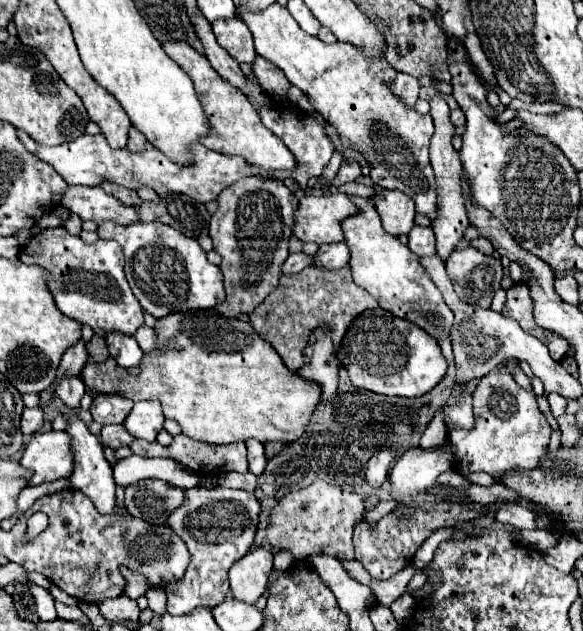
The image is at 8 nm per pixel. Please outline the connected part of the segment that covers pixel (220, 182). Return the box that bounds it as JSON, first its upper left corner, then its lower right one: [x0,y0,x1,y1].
[34,134,254,202]

